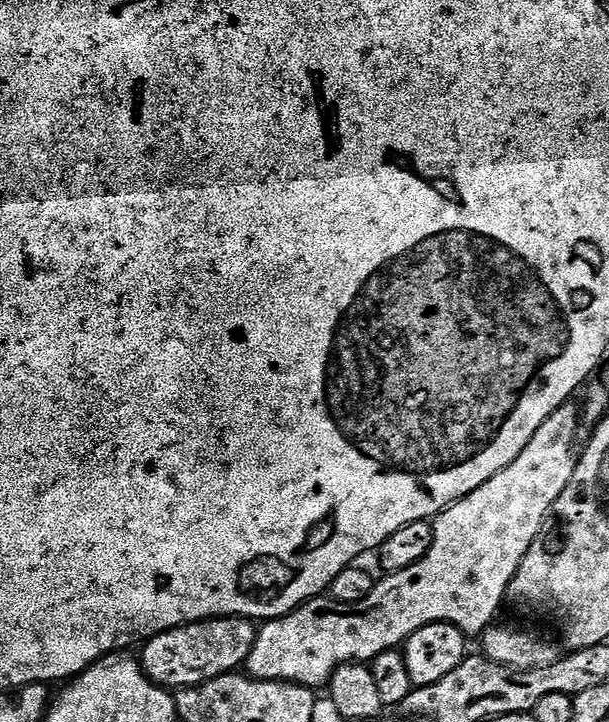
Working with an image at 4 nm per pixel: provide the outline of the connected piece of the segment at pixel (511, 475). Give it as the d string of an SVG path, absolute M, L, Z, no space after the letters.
M575 403L563 404L534 434L532 441L494 478L490 478L478 490L456 501L435 517L432 529L434 542L422 558L406 570L385 575L376 580L368 599L360 604L339 604L331 598L307 600L288 616L269 620L259 625L246 665L247 675L254 680L281 680L287 684L300 684L303 688L320 690L329 683L331 676L342 664L370 662L378 654L399 649L405 640L431 624L455 624L465 637L479 637L493 623L500 603L508 596L508 587L526 558L526 550L545 531L544 518L551 512L554 502L566 490L576 469L577 453L572 453L576 435L580 432L580 416Z

